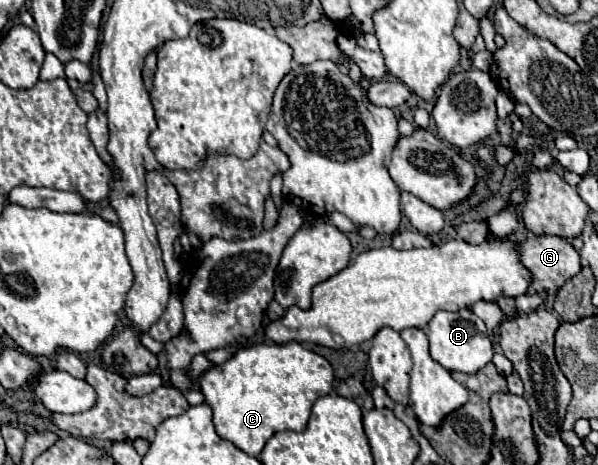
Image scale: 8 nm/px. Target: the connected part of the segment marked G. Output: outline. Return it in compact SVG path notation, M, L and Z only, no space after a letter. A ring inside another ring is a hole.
M538 235L524 239L520 243L522 263L532 271L532 285L528 293L534 291L558 291L568 279L580 273L580 253L564 237Z

